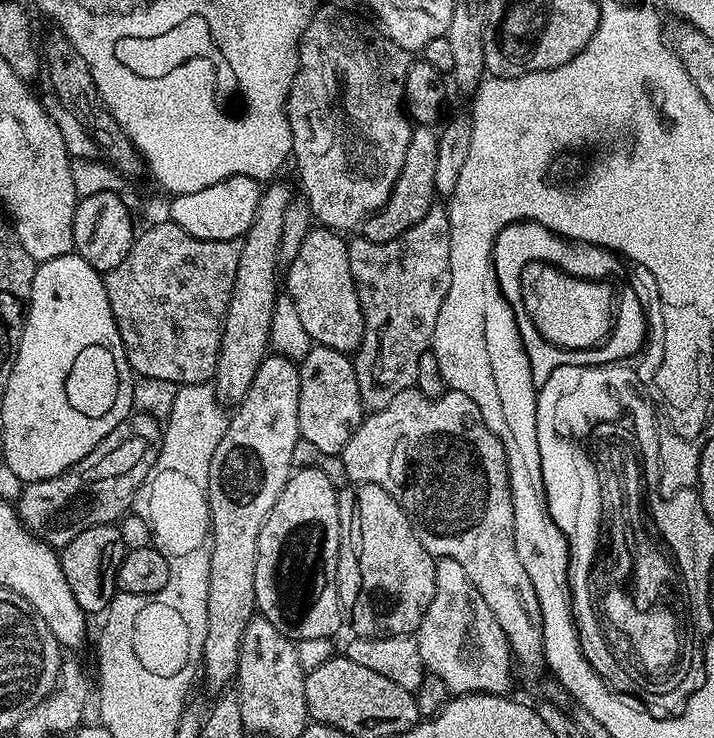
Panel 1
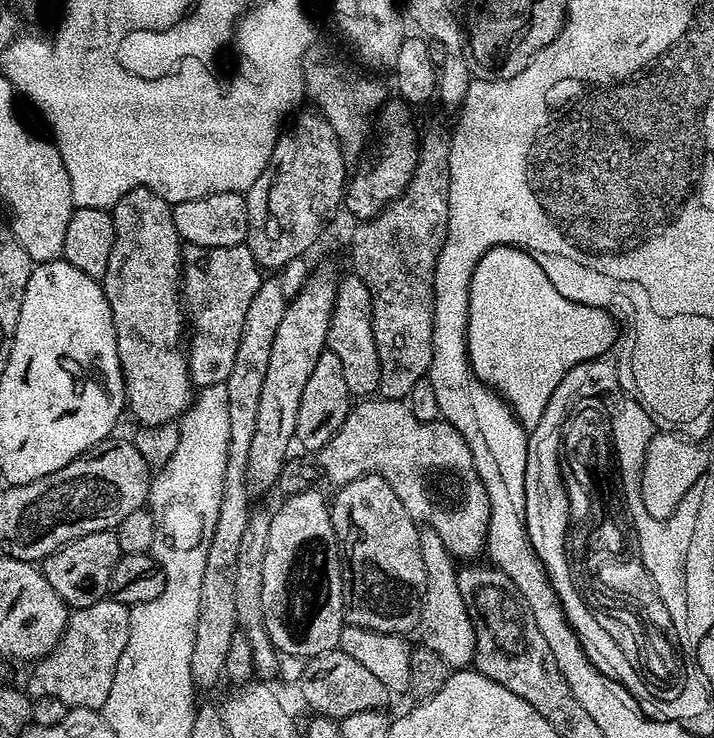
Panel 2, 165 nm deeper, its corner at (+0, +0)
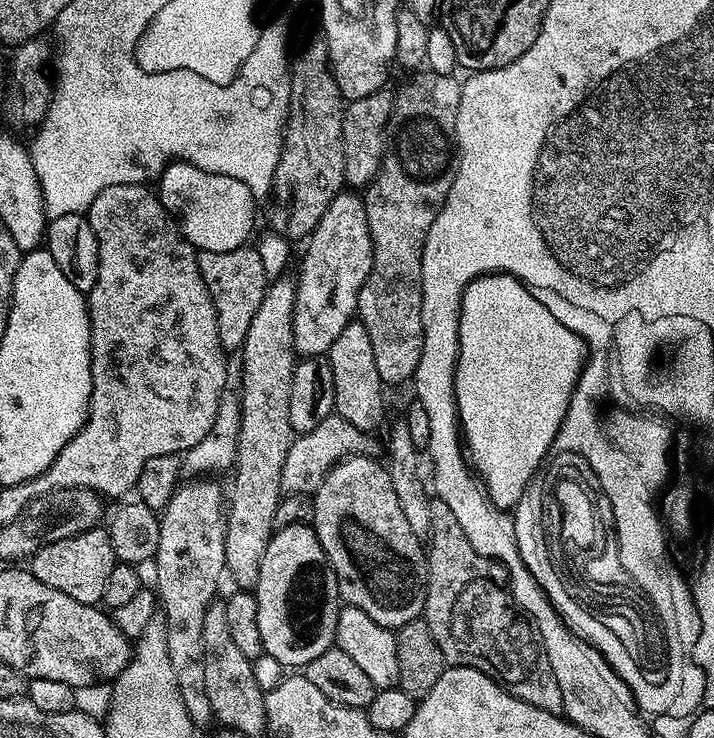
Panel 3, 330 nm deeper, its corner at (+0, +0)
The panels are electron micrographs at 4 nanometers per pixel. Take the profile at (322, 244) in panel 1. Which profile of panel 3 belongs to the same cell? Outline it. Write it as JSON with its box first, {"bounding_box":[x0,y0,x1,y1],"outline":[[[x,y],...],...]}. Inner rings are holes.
{"bounding_box":[326,322,384,434],"outline":[[[353,322],[334,338],[329,346],[326,358],[334,370],[334,409],[335,415],[350,422],[358,431],[372,434],[372,431],[384,420],[384,396],[378,378],[378,366],[374,362],[374,346],[370,346],[370,334],[366,334],[366,326]]]}

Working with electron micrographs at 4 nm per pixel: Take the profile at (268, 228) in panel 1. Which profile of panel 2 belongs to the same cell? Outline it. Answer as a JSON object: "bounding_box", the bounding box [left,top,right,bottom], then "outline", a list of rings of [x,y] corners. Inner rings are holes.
{"bounding_box":[244,112,348,271],"outline":[[[312,112],[300,115],[289,129],[287,127],[281,133],[275,142],[274,151],[266,169],[244,193],[247,210],[245,244],[253,254],[256,264],[265,271],[281,269],[287,263],[303,257],[306,254],[304,252],[310,249],[312,244],[317,243],[326,219],[343,201],[344,189],[348,181],[343,145],[324,116],[318,112]]]}

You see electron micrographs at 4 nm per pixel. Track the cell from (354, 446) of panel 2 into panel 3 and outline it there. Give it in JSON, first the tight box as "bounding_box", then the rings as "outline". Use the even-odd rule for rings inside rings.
{"bounding_box":[281,415,369,494],"outline":[[[338,415],[327,416],[314,430],[301,432],[293,439],[290,450],[286,454],[286,462],[282,465],[281,489],[288,494],[312,494],[326,478],[326,474],[341,460],[349,456],[364,454],[368,449],[369,437],[358,431],[350,422]]]}

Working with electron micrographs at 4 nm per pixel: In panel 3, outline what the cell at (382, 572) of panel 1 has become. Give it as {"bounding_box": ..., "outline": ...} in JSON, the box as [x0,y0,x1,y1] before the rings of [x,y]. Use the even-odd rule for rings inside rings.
{"bounding_box":[310,454,428,630],"outline":[[[368,454],[349,456],[331,468],[322,486],[318,486],[312,496],[314,518],[310,526],[316,531],[318,542],[336,576],[341,601],[347,607],[370,614],[374,622],[395,630],[406,622],[421,619],[424,593],[428,586],[426,548],[421,537],[410,530],[410,525],[398,506],[387,467],[370,457]]]}

